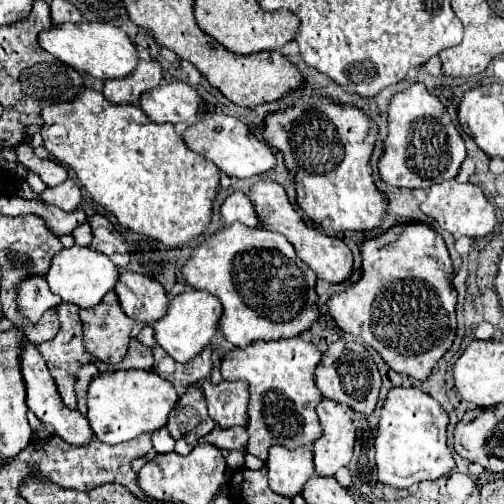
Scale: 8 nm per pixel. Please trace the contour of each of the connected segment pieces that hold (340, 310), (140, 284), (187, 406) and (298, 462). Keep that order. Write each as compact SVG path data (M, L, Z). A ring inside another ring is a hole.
M407 222L401 226L397 224L361 242L361 278L349 284L345 292L333 294L327 300L327 308L335 324L343 332L361 336L363 342L373 350L377 350L379 356L395 372L403 372L411 378L425 380L431 374L431 368L437 364L437 360L449 350L455 336L457 292L453 290L451 280L453 280L453 266L445 240L427 224L421 222Z
M119 272L115 294L127 316L141 322L155 322L167 310L167 296L163 286L137 272Z
M189 386L187 392L177 400L175 408L169 414L167 430L171 436L183 438L193 444L197 438L209 434L215 428L215 422L207 414L207 404L203 392L195 386Z
M271 446L267 468L269 488L287 498L301 494L303 484L315 474L313 454L305 446L299 446L297 450L285 450L285 446Z

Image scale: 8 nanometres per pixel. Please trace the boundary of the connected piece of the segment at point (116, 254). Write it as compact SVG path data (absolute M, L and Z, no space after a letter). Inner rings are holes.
M99 214L91 216L89 224L93 232L93 240L89 248L109 256L119 268L125 268L129 264L129 250L127 250L127 242L115 230L115 226L105 216L99 216Z

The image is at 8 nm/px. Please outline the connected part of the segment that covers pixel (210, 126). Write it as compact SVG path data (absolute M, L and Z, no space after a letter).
M205 114L205 118L197 122L197 126L189 126L183 132L183 140L193 152L199 152L201 156L209 158L227 176L247 178L263 174L275 166L275 152L265 142L257 140L245 122L227 114Z

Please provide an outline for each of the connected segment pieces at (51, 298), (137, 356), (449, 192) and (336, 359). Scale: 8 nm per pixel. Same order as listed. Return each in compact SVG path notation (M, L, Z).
M41 276L21 282L19 294L21 294L21 312L31 322L39 322L39 318L43 316L45 310L61 304L61 298L57 298L57 294L53 294L49 290L47 280Z
M131 338L131 342L129 342L127 368L143 368L143 370L151 370L153 368L151 348L143 346L137 338Z
M447 180L447 182L431 186L427 200L421 204L421 210L427 216L431 216L433 220L437 220L437 224L451 234L463 234L463 236L479 238L479 236L491 234L495 224L497 224L495 206L485 198L483 190L471 182L459 184L457 180Z
M339 340L339 342L329 344L327 350L323 352L323 358L315 370L315 382L325 398L345 404L357 412L369 414L369 412L373 412L373 408L377 404L377 396L379 396L379 388L381 388L381 374L363 344Z

